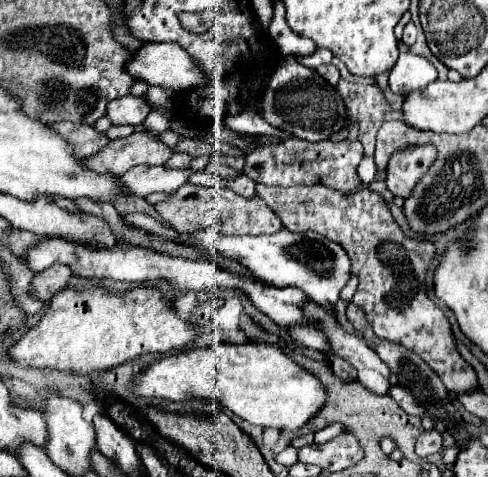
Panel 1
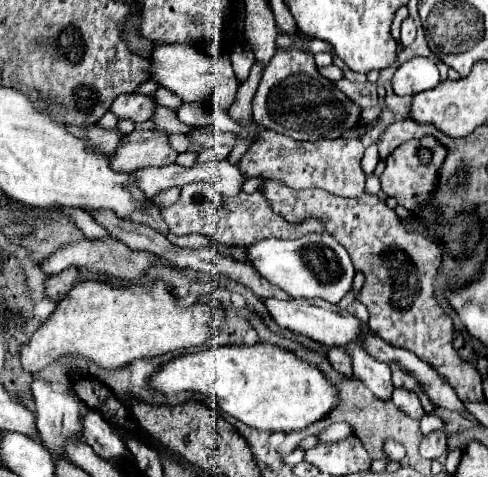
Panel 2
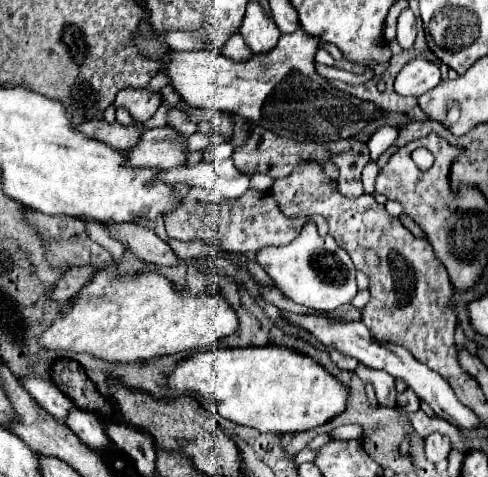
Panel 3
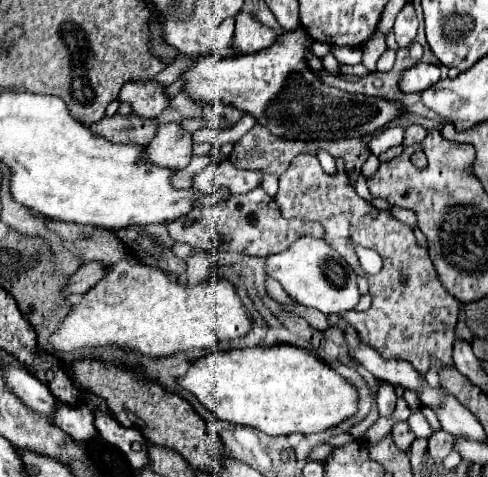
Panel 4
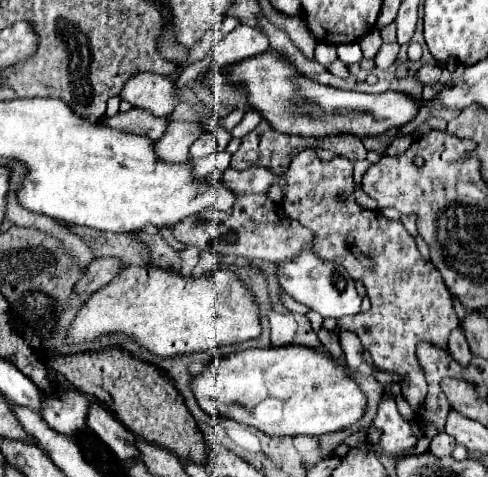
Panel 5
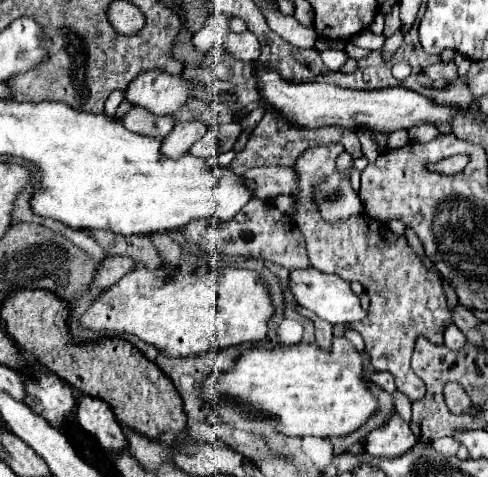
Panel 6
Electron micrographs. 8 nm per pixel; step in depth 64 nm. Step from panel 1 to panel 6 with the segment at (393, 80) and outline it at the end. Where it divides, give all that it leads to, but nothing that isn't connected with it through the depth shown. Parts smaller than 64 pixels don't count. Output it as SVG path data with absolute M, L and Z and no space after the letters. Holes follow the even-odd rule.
M454 60L433 64L424 68L424 73L432 81L443 80L444 82L456 82L456 78L458 78L458 68L456 68L456 62Z

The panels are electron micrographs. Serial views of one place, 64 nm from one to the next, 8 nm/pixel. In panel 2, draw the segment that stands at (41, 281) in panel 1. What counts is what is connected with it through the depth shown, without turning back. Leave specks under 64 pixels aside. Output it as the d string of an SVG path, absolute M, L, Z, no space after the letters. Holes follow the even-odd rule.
M70 266L66 270L62 270L56 276L50 276L46 282L46 296L54 302L58 302L64 294L68 294L68 290L80 280L80 270Z

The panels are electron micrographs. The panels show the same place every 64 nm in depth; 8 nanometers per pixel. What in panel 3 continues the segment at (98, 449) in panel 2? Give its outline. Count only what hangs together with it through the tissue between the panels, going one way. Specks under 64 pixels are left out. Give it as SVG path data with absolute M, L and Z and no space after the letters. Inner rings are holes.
M82 410L82 412L68 412L68 420L64 424L90 448L106 448L110 446L108 436L104 434L102 420L96 412Z

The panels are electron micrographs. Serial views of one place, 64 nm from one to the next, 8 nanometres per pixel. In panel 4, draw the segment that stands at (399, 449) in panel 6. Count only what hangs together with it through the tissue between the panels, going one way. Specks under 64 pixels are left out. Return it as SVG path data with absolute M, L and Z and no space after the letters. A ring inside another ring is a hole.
M380 382L378 386L378 416L380 418L390 418L394 414L394 406L396 406L396 394L394 388L386 382ZM394 422L392 424L392 430L390 430L390 436L392 436L392 440L396 442L396 446L400 448L400 450L408 450L410 448L410 444L414 442L414 432L410 430L410 426L408 426L408 422Z

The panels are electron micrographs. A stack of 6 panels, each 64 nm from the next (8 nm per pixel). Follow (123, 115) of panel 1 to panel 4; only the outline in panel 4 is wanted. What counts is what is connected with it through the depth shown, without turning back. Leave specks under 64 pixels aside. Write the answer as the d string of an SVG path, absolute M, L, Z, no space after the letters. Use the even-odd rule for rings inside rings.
M134 80L124 84L118 100L128 102L132 112L144 118L156 118L170 106L166 86L158 84L156 80Z

